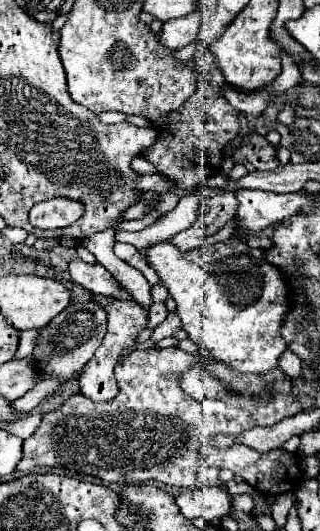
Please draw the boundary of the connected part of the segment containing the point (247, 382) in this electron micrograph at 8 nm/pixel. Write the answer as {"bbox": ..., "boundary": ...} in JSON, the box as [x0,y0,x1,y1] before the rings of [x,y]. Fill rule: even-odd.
{"bbox":[16,348,302,488],"boundary":[[[136,348],[116,366],[116,380],[120,394],[112,402],[98,404],[76,394],[56,412],[44,414],[40,426],[22,444],[24,456],[16,470],[28,474],[42,466],[64,466],[100,478],[102,482],[160,482],[196,488],[204,484],[204,468],[210,466],[206,452],[212,450],[212,454],[220,454],[210,446],[216,434],[238,436],[256,426],[272,426],[302,410],[302,402],[292,394],[290,378],[280,368],[264,374],[244,374],[222,362],[202,360],[202,356],[188,354],[180,348]],[[202,362],[225,387],[244,395],[268,390],[274,394],[272,400],[254,408],[254,412],[229,407],[223,401],[200,404],[180,388],[180,376]]]}

